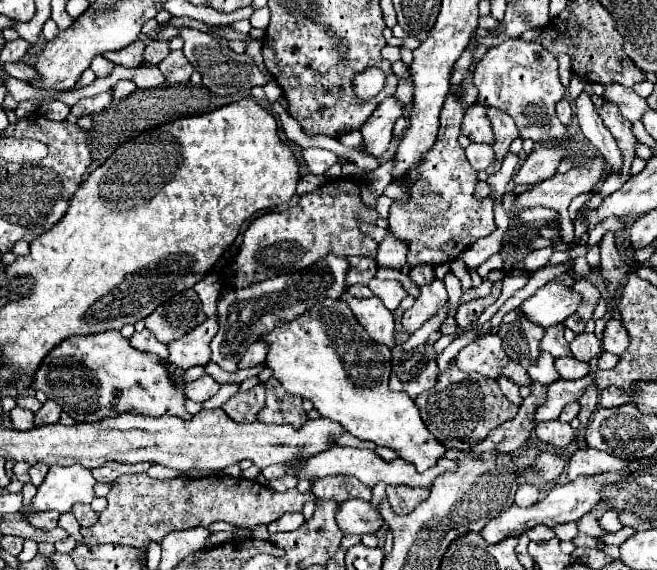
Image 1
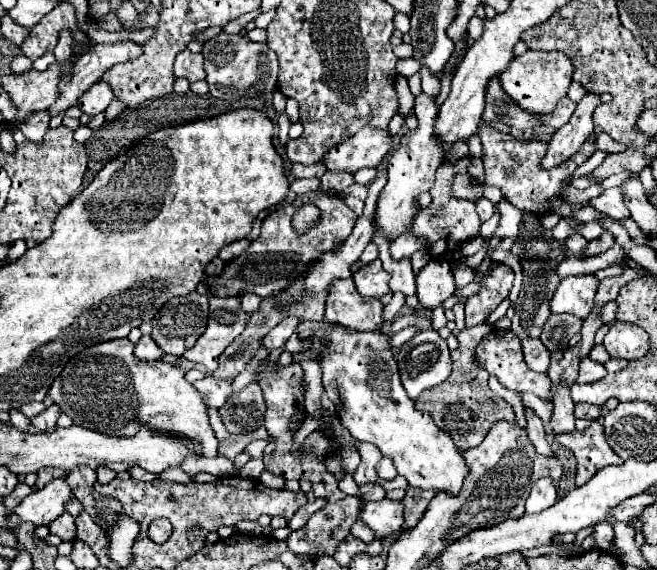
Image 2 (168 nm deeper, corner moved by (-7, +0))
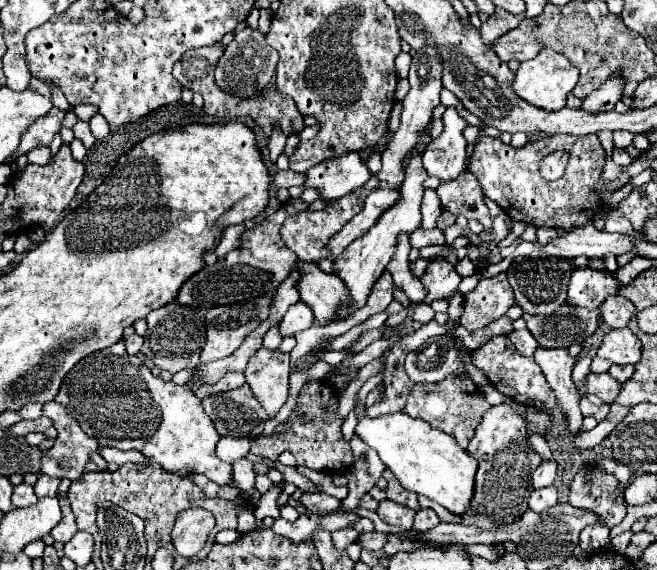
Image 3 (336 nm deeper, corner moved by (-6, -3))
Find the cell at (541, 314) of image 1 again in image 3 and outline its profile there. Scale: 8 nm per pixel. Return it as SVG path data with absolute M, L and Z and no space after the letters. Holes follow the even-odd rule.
M576 267L568 285L568 303L596 309L608 295L618 295L618 287L622 287L622 283L604 269Z

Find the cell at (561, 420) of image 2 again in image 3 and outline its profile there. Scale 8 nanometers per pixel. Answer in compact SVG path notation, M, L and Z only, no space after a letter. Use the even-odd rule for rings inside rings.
M538 347L538 351L534 351L534 359L542 367L550 387L554 389L556 399L568 417L570 431L578 433L582 427L582 413L578 407L580 395L570 377L576 359L564 347L558 347L558 349Z

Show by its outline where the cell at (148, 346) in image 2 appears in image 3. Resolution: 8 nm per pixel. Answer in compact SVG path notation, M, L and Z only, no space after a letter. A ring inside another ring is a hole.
M128 335L128 337L122 337L122 341L126 343L126 353L128 355L136 355L138 351L140 351L140 347L142 347L142 343L144 343L144 339L140 337L140 335Z

